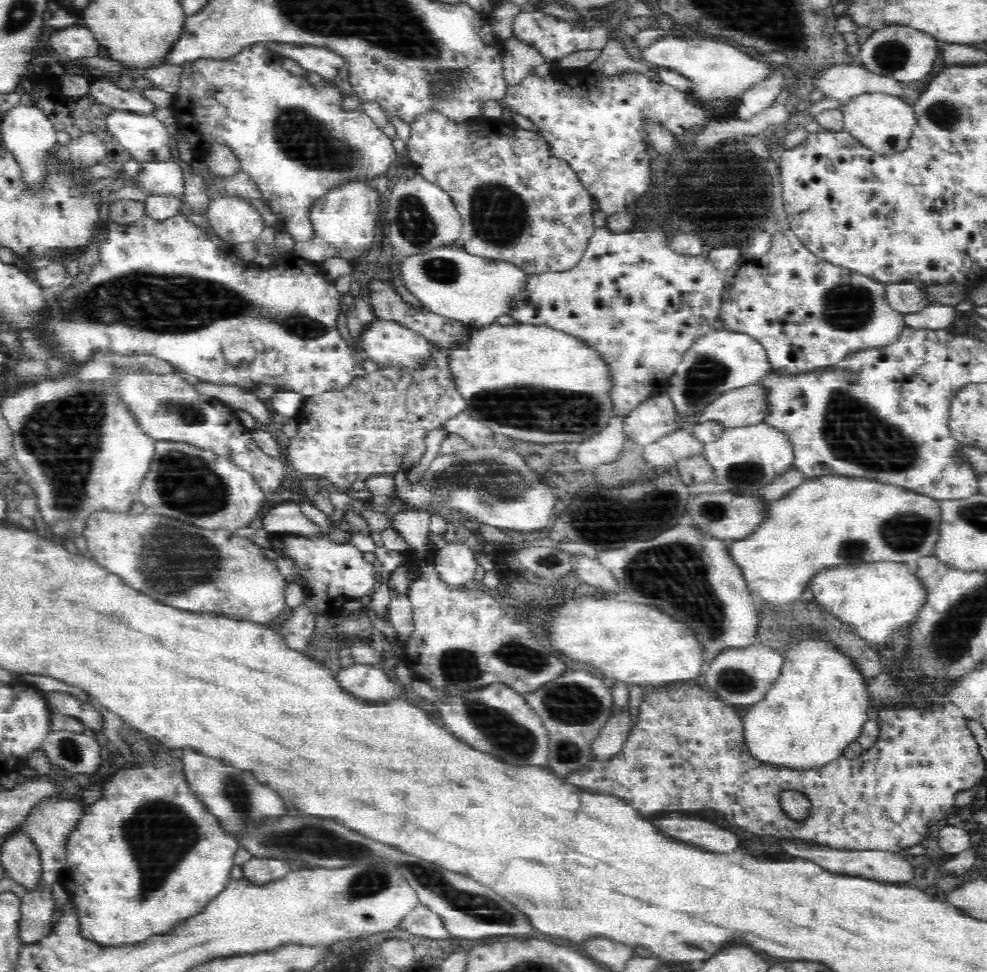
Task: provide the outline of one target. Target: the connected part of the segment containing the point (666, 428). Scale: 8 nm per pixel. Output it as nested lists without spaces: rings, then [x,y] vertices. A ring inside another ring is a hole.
[[[667,392],[648,398],[626,418],[626,435],[638,444],[650,446],[678,430],[676,407]]]

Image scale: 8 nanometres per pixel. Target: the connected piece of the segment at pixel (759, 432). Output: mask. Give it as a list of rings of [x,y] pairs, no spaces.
[[[766,422],[739,428],[727,427],[717,442],[706,443],[704,456],[714,466],[714,481],[718,489],[738,494],[756,495],[781,474],[794,468],[794,445],[789,435]]]

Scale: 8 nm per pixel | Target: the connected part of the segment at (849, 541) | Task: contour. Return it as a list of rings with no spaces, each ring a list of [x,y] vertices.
[[[835,474],[806,479],[777,501],[770,501],[770,518],[750,537],[730,543],[732,557],[745,572],[754,598],[770,601],[778,609],[789,609],[819,570],[861,561],[898,561],[915,565],[920,558],[934,556],[942,524],[941,500],[922,491],[870,478]]]

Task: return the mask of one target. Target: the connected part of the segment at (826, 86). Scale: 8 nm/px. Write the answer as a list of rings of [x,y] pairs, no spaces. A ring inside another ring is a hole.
[[[862,64],[830,66],[818,80],[818,89],[824,96],[846,104],[850,98],[866,93],[884,93],[902,97],[907,83],[888,75],[870,71]]]

